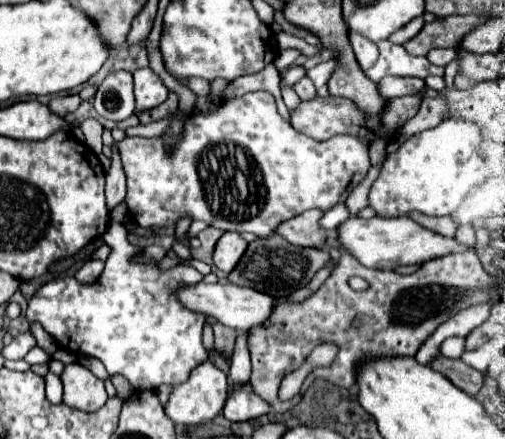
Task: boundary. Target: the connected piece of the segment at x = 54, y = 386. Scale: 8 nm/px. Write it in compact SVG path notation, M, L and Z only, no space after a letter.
M53 373L45 375L45 393L47 393L49 403L53 403L53 405L63 401L63 385L57 375L53 375Z

